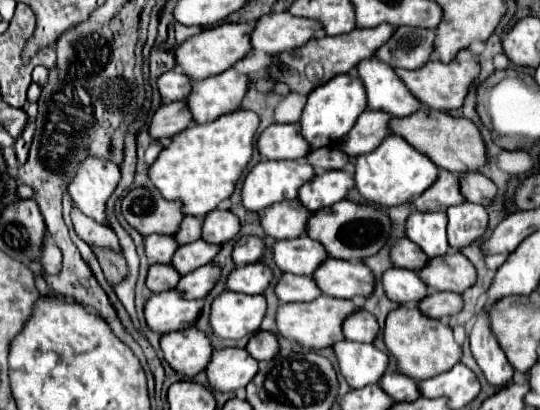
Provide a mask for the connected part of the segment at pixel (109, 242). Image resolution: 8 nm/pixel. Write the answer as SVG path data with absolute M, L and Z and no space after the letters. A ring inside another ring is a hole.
M78 208L72 210L72 222L74 222L76 234L88 246L98 246L98 248L108 248L108 250L120 252L120 244L118 244L118 238L116 238L116 234L114 234L112 228L106 228L106 226L94 222L92 218L80 214Z

